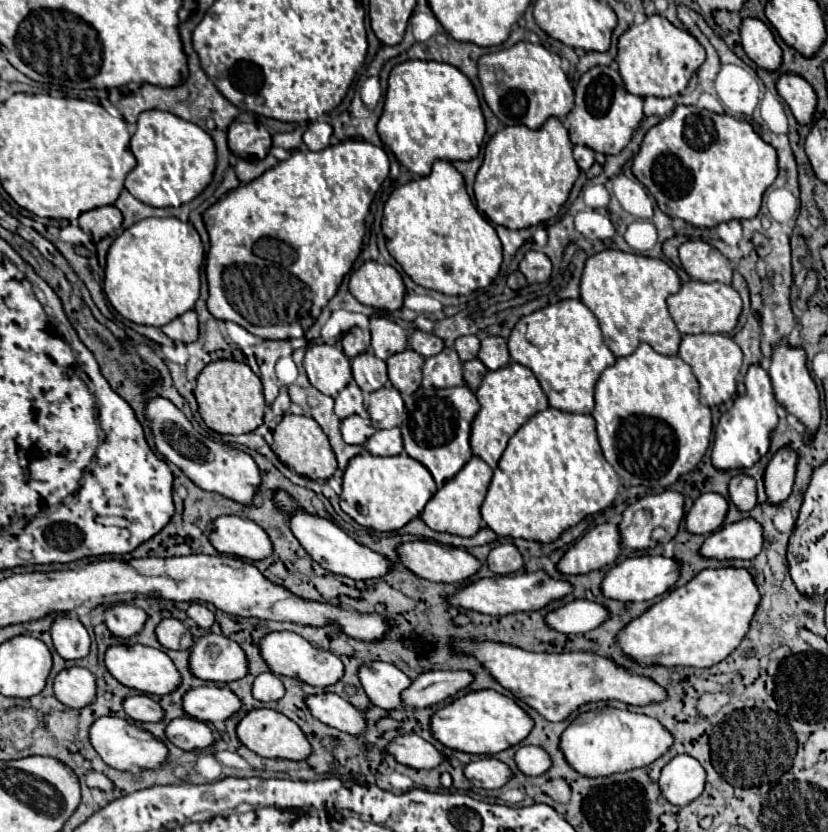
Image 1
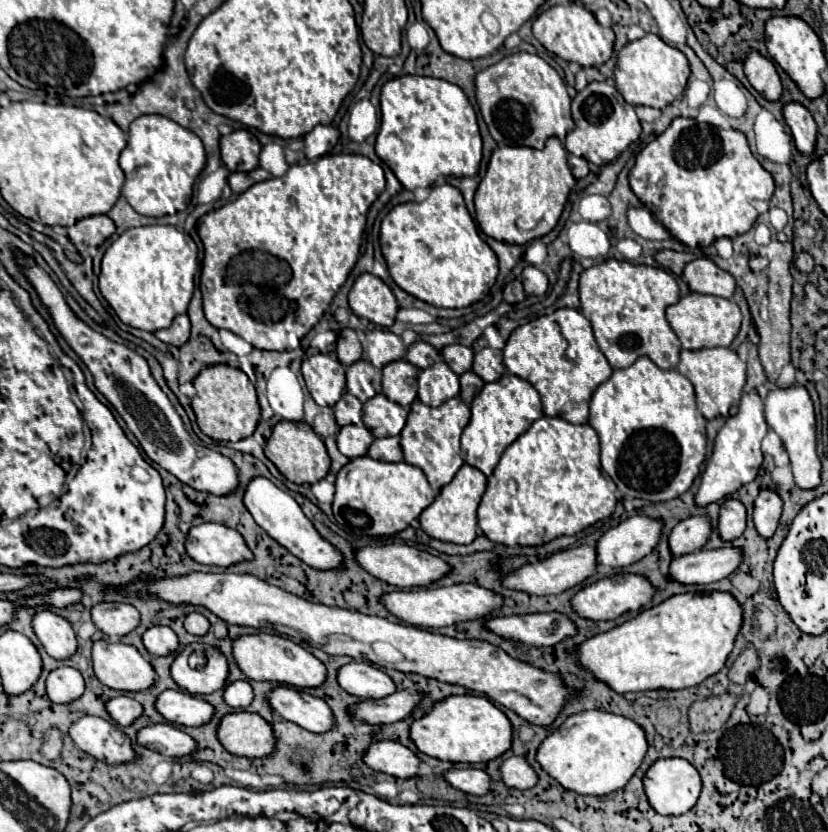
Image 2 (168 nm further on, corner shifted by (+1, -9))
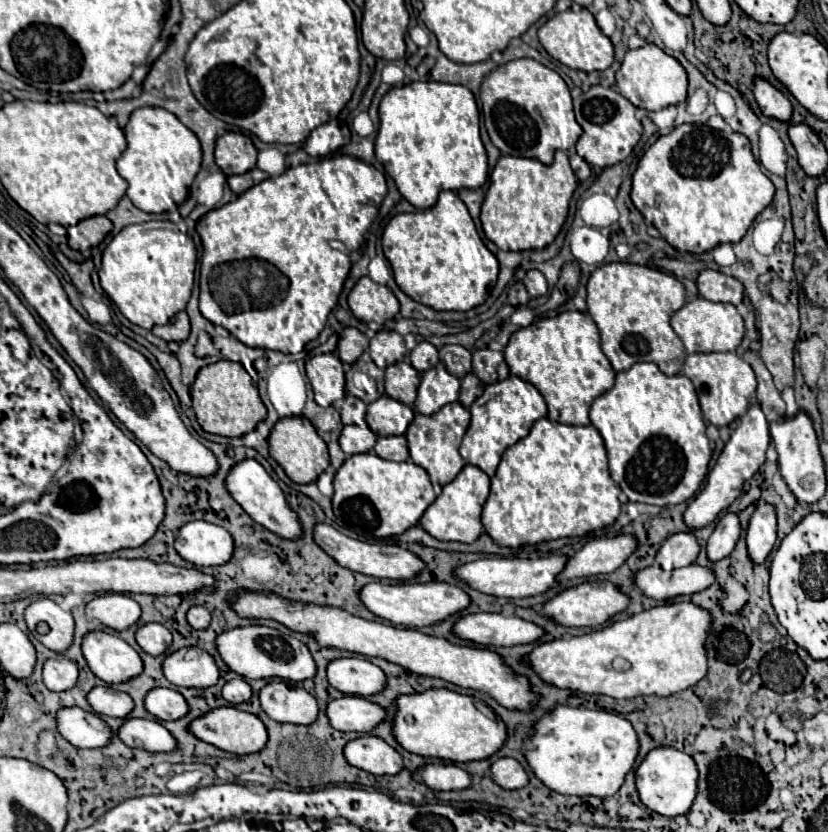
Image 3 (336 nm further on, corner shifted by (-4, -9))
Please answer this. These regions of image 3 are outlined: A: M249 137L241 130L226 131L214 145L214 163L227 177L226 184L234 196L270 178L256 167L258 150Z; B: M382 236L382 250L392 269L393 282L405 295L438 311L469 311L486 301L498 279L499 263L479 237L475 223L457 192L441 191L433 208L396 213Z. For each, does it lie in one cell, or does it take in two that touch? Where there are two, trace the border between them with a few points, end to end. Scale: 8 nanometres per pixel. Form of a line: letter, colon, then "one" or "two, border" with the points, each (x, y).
A: two, border (255, 167), (253, 166), (243, 173), (227, 177)
B: one

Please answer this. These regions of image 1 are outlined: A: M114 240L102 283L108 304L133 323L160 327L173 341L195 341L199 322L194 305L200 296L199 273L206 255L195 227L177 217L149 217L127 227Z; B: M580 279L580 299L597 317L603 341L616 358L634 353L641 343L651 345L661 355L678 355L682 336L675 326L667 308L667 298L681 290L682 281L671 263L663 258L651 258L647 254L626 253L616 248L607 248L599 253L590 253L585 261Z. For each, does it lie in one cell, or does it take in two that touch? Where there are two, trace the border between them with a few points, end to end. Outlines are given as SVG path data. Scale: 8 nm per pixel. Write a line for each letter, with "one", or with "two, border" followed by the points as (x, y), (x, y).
A: two, border (193, 310), (185, 310), (160, 328)
B: one

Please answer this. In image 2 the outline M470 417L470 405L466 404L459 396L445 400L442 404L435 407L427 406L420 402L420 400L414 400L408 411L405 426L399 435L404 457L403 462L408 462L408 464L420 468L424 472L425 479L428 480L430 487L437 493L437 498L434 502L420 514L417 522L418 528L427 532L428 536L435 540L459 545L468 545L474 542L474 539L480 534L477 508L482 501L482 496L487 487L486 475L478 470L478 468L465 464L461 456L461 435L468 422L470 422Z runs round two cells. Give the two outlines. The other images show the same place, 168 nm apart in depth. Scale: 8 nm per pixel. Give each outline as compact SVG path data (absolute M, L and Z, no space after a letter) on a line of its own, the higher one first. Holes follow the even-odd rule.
M459 396L445 400L435 407L427 406L420 400L414 400L410 406L405 426L399 435L403 462L420 468L436 493L440 493L442 487L449 484L465 464L461 456L461 435L470 422L470 417L470 405Z
M464 464L454 479L443 486L437 498L422 511L417 526L435 540L452 544L468 545L480 534L477 521L477 508L486 491L487 477L478 468Z

